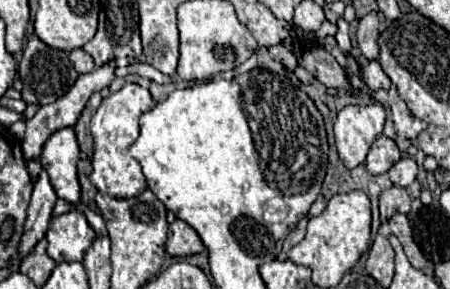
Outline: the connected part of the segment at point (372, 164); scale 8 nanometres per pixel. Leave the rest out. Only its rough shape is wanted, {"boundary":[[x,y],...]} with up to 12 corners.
{"boundary":[[379,135],[365,167],[373,175],[387,173],[403,157],[393,139]]}

